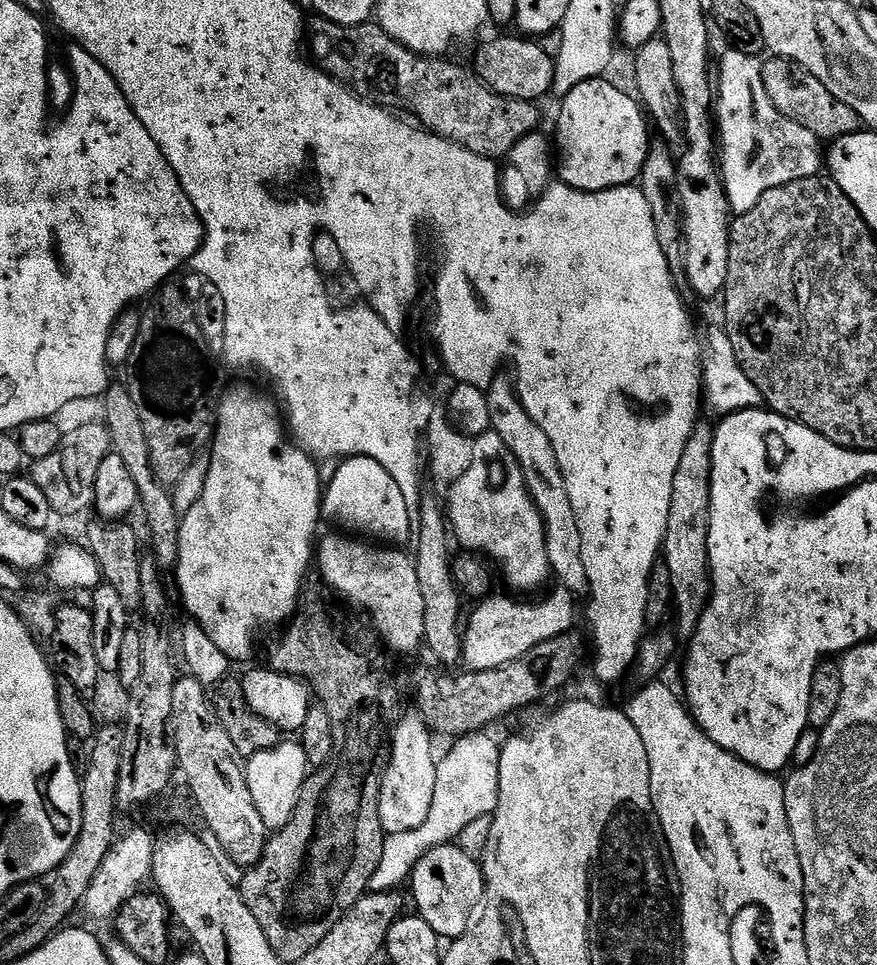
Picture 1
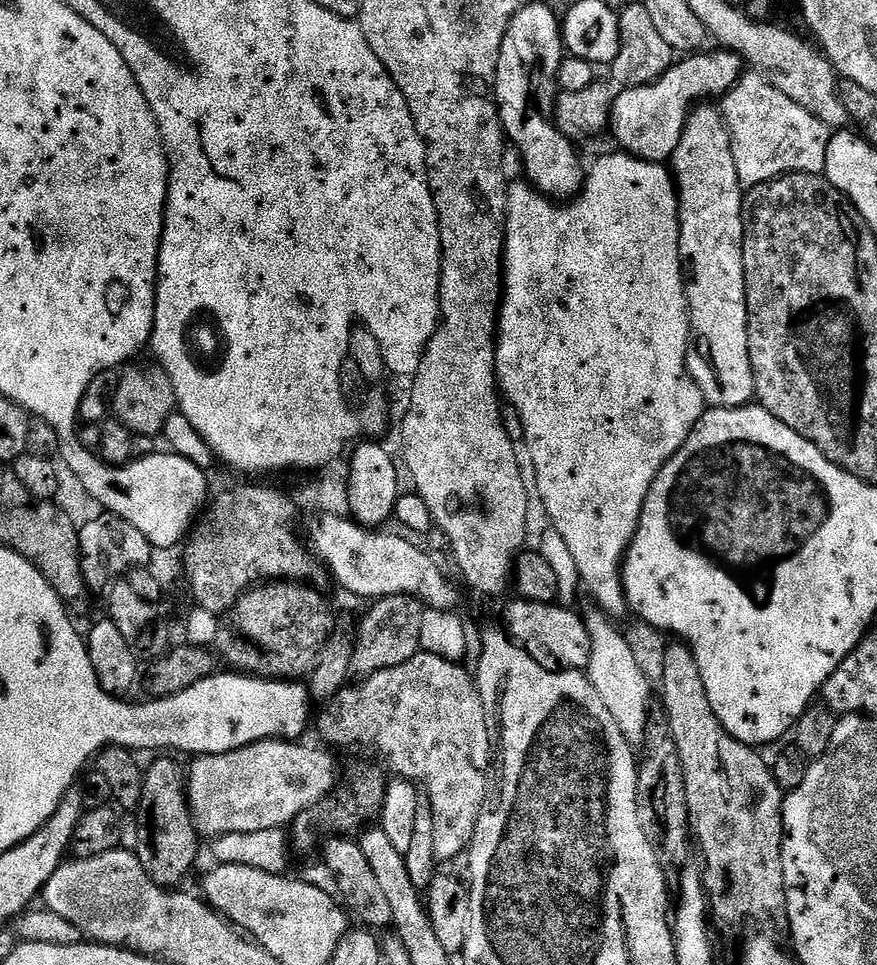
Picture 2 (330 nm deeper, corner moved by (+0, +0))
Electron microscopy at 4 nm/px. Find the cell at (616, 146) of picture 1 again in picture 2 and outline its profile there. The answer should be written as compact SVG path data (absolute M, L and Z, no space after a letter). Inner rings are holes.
M715 50L709 56L705 54L692 54L681 62L673 63L668 72L652 84L640 87L625 87L612 101L612 119L610 132L616 135L616 140L621 149L629 156L637 156L639 160L649 160L652 164L664 164L671 161L674 150L678 150L678 142L684 133L688 121L688 114L697 102L707 101L708 96L723 97L740 81L746 65L734 52Z

